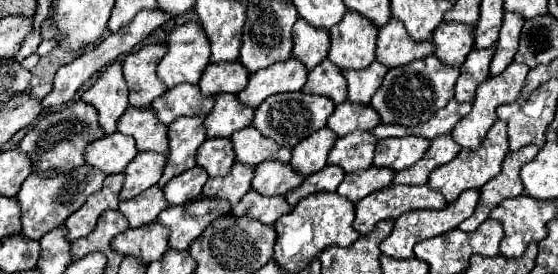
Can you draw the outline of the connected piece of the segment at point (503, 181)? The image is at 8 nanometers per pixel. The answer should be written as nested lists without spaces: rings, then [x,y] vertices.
[[[525,146],[525,148],[521,148],[517,152],[509,152],[505,156],[501,172],[481,188],[477,210],[467,220],[463,220],[459,224],[459,228],[463,232],[473,232],[481,222],[485,222],[489,218],[489,212],[495,206],[499,206],[503,200],[523,194],[523,184],[521,184],[521,178],[519,178],[519,170],[521,170],[523,164],[531,162],[537,156],[537,152],[539,152],[537,146]]]

